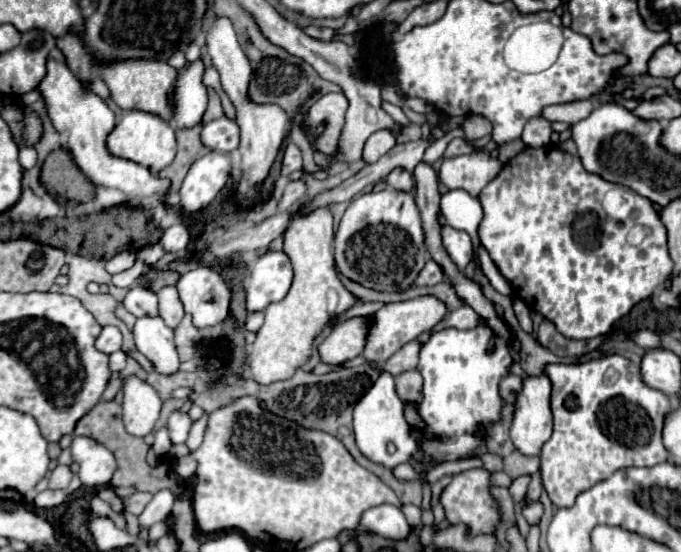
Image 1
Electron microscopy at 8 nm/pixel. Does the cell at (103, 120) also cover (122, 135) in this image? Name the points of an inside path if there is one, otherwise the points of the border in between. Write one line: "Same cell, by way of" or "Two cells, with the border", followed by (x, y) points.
Two cells, with the border (118, 117), (117, 125), (112, 133), (108, 135), (106, 141), (110, 153), (116, 157), (135, 161), (138, 165), (146, 167)

